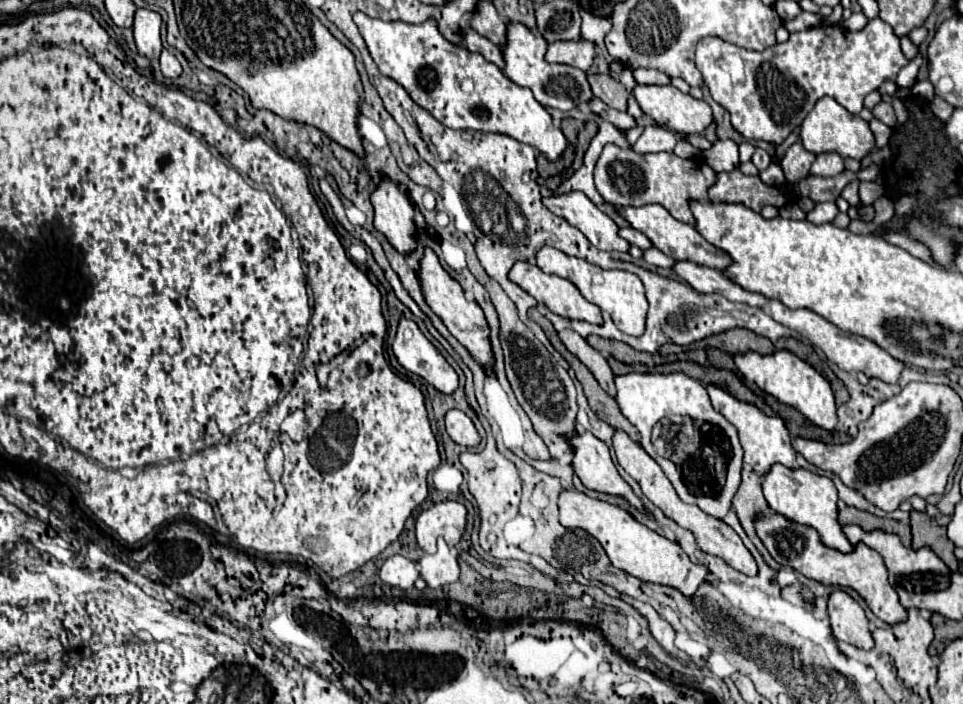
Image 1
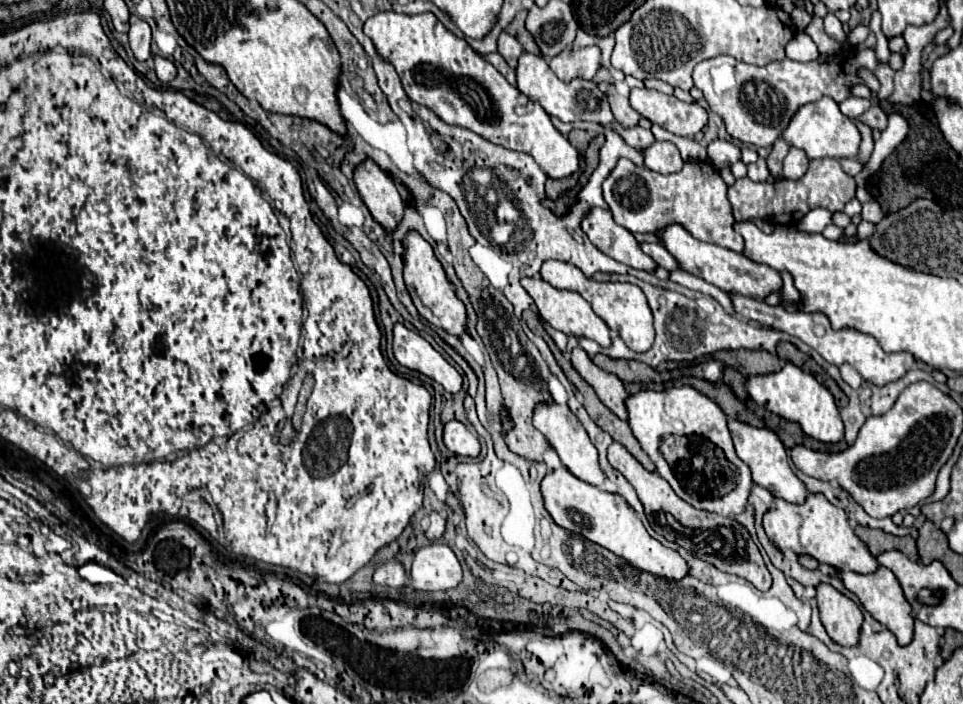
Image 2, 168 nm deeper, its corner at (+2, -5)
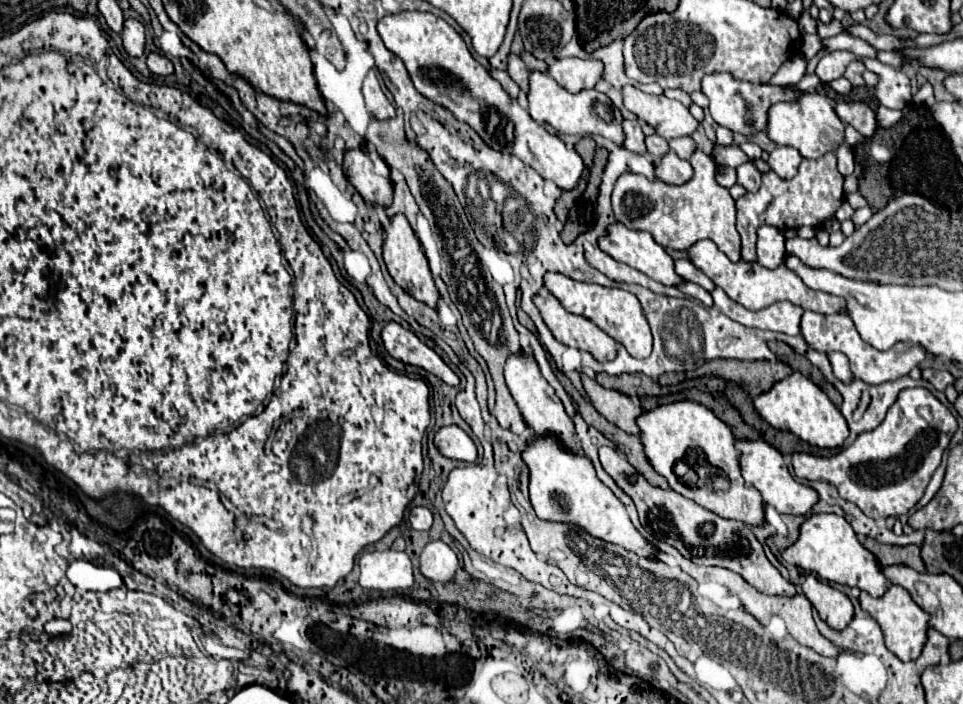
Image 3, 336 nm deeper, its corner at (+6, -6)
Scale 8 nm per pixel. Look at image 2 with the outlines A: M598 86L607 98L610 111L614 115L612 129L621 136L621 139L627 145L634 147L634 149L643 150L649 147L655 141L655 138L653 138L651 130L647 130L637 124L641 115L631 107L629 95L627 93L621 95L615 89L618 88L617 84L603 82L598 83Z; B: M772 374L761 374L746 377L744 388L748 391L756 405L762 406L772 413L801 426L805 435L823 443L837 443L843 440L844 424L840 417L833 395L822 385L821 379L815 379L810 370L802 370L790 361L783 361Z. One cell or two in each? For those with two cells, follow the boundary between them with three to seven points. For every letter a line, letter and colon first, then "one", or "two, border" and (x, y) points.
A: two, border (614, 120), (616, 119), (623, 126), (637, 125)
B: one

